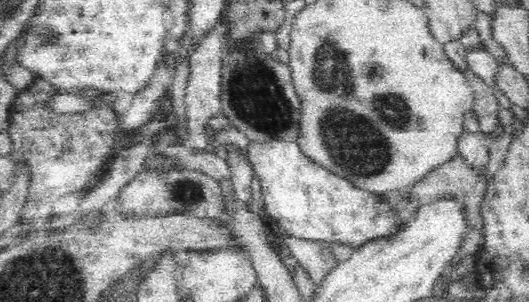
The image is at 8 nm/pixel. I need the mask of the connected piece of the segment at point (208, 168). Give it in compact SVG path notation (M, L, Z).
M179 145L159 148L158 153L164 153L164 155L176 159L186 169L200 171L215 180L232 178L228 161L219 157L212 150L192 150Z

